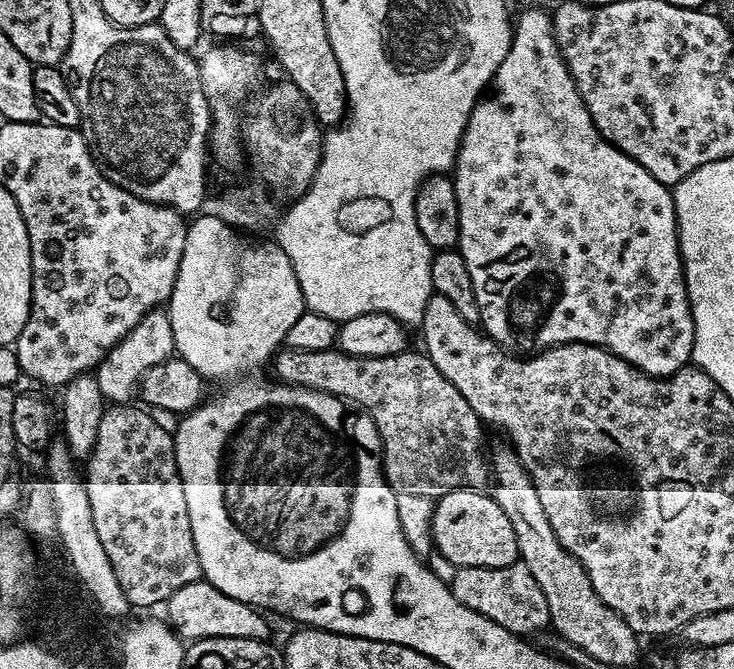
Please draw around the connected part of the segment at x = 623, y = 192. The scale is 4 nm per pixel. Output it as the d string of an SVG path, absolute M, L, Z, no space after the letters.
M528 8L520 17L515 17L506 58L502 58L498 70L492 75L490 91L477 100L468 116L456 155L454 179L458 194L458 251L466 262L466 270L470 270L470 282L474 282L474 294L478 298L480 311L479 327L498 347L513 354L535 354L559 344L593 344L613 352L648 376L669 376L691 361L694 322L684 281L684 263L680 261L680 239L676 229L672 188L660 184L654 174L615 148L594 126L590 110L586 102L582 102L582 94L578 94L578 86L556 45L552 16L542 9Z

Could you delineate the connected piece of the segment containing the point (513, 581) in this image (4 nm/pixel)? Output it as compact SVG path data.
M519 562L501 568L457 568L452 583L452 592L470 610L498 622L498 626L506 626L506 630L525 638L531 632L543 633L550 624L550 610L546 606L546 594L542 594L542 586L534 582L534 574Z

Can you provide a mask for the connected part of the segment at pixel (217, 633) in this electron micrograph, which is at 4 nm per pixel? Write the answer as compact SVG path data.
M203 578L198 582L190 582L190 586L182 586L182 590L174 590L174 594L170 594L166 602L167 608L166 623L184 642L202 638L268 640L270 636L267 620L269 617L261 609L246 602L238 602L238 598L230 598L230 594L222 594L222 590L218 590Z

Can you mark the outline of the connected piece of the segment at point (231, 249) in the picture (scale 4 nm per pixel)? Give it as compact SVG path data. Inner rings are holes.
M200 214L188 224L186 246L178 266L172 295L166 301L166 311L174 334L175 355L181 356L205 381L232 380L244 376L264 363L271 361L281 351L286 334L306 310L304 295L298 286L298 274L286 258L286 250L268 240L251 240L251 235L241 234L222 217Z

